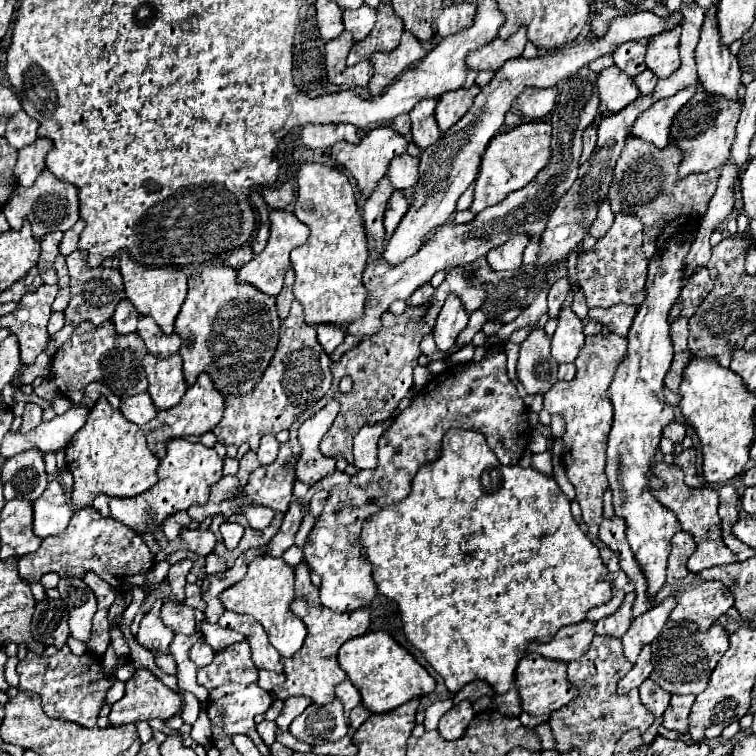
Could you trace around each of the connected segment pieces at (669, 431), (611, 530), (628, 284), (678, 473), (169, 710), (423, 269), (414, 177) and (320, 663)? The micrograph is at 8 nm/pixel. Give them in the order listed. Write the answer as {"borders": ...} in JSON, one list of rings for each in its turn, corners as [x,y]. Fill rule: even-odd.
{"borders":[[[[672,422],[672,424],[668,424],[668,426],[664,428],[662,436],[668,438],[668,440],[672,440],[674,444],[678,444],[678,442],[684,440],[684,436],[686,436],[686,428],[684,428],[684,424],[680,424],[680,422]]],[[[620,516],[602,518],[602,522],[598,526],[598,538],[616,552],[616,556],[620,558],[622,570],[630,576],[630,580],[636,586],[636,600],[634,600],[632,616],[636,618],[636,616],[644,614],[646,610],[652,608],[652,604],[650,604],[650,598],[646,596],[646,580],[644,580],[642,572],[638,570],[638,564],[634,564],[634,554],[630,552],[630,546],[626,542],[626,522],[622,522]]],[[[616,214],[614,224],[610,232],[598,240],[596,248],[588,254],[582,254],[578,258],[578,282],[586,294],[586,304],[590,308],[610,308],[616,304],[634,304],[638,306],[644,300],[644,282],[646,282],[646,268],[648,268],[648,258],[642,252],[642,222],[634,214]]],[[[658,462],[650,470],[652,470],[652,476],[656,476],[656,478],[660,478],[664,482],[664,488],[652,490],[654,498],[662,506],[670,508],[676,514],[678,522],[682,524],[682,530],[690,532],[692,538],[696,540],[696,552],[688,558],[688,570],[698,574],[704,568],[714,568],[714,566],[736,562],[736,556],[726,548],[726,544],[722,542],[722,536],[720,536],[718,494],[712,488],[690,488],[690,486],[686,486],[684,484],[684,472],[676,464],[668,466],[664,462]]],[[[138,668],[130,680],[126,680],[124,696],[112,704],[110,724],[136,724],[148,718],[168,720],[182,710],[182,696],[162,684],[148,668]]],[[[584,66],[574,78],[562,82],[558,102],[554,110],[550,112],[550,124],[552,124],[552,158],[544,166],[544,170],[522,190],[510,192],[502,204],[486,208],[486,212],[476,214],[476,218],[468,224],[444,224],[440,226],[434,236],[422,244],[422,248],[404,260],[402,264],[390,264],[384,258],[372,260],[363,273],[362,282],[368,296],[364,304],[364,312],[358,320],[350,322],[346,326],[348,334],[354,336],[372,336],[380,330],[380,316],[390,308],[394,300],[408,300],[414,290],[428,284],[430,278],[438,270],[454,270],[464,268],[472,264],[474,260],[486,256],[492,248],[504,244],[514,234],[528,234],[532,238],[532,260],[538,256],[538,242],[542,232],[546,230],[546,222],[550,218],[550,212],[554,212],[558,198],[564,196],[564,192],[574,184],[574,178],[578,174],[578,160],[582,154],[582,128],[586,124],[592,124],[598,114],[598,92],[596,92],[596,74]]],[[[402,154],[390,160],[388,172],[386,172],[390,184],[394,190],[406,190],[412,188],[418,182],[418,158],[410,154]]],[[[294,600],[290,610],[302,618],[302,622],[308,628],[308,636],[304,640],[304,646],[290,658],[282,658],[280,662],[284,664],[284,676],[286,682],[284,686],[274,690],[274,698],[278,700],[288,700],[290,696],[306,696],[312,700],[312,704],[328,704],[336,698],[334,688],[346,680],[344,670],[338,666],[336,662],[336,654],[338,648],[356,636],[362,636],[364,632],[368,632],[370,626],[370,608],[358,610],[358,612],[346,612],[346,614],[336,614],[324,606],[318,608],[310,608],[306,602],[302,600]]]]}

